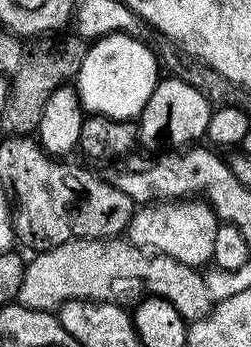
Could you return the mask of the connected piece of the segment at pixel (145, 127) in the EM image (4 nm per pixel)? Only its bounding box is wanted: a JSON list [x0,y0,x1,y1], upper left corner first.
[137,77,213,151]

